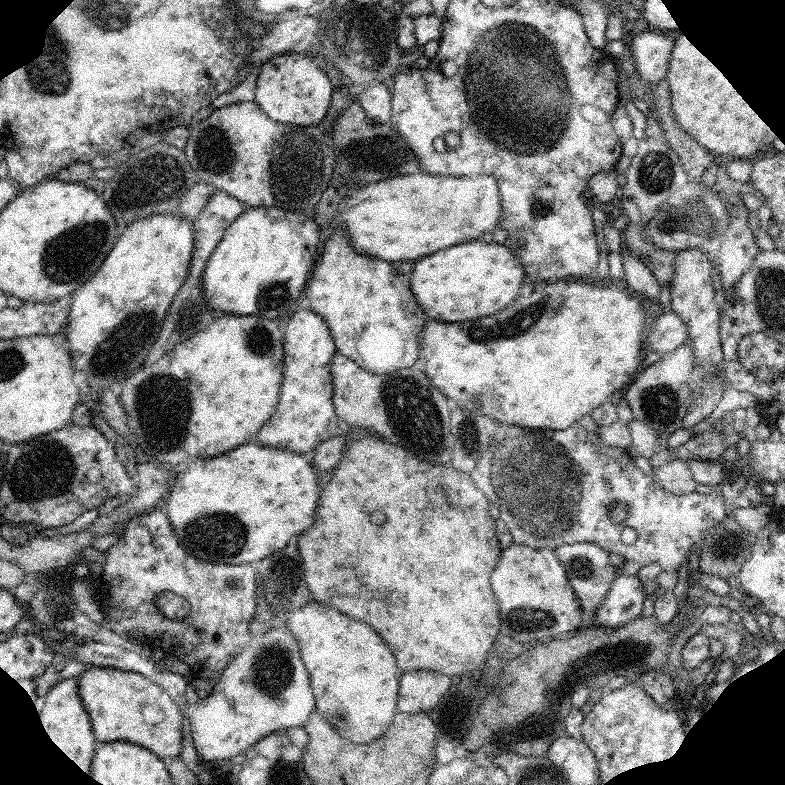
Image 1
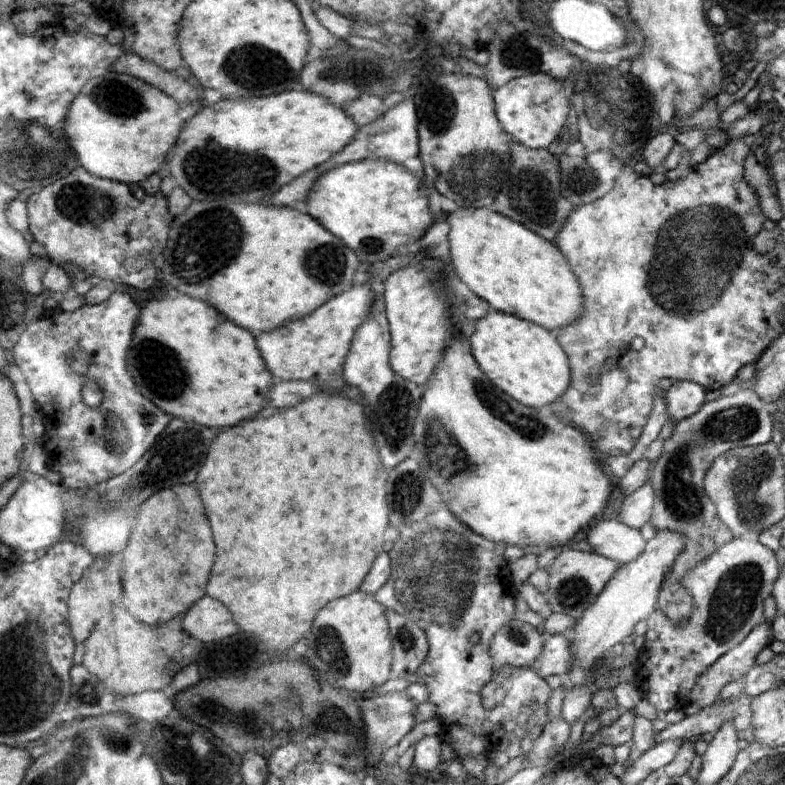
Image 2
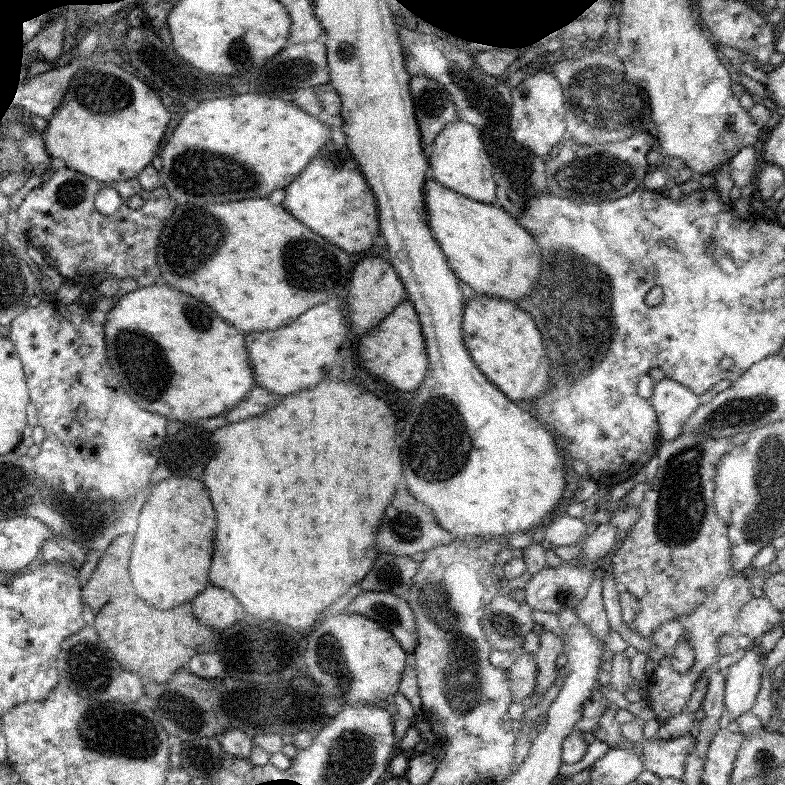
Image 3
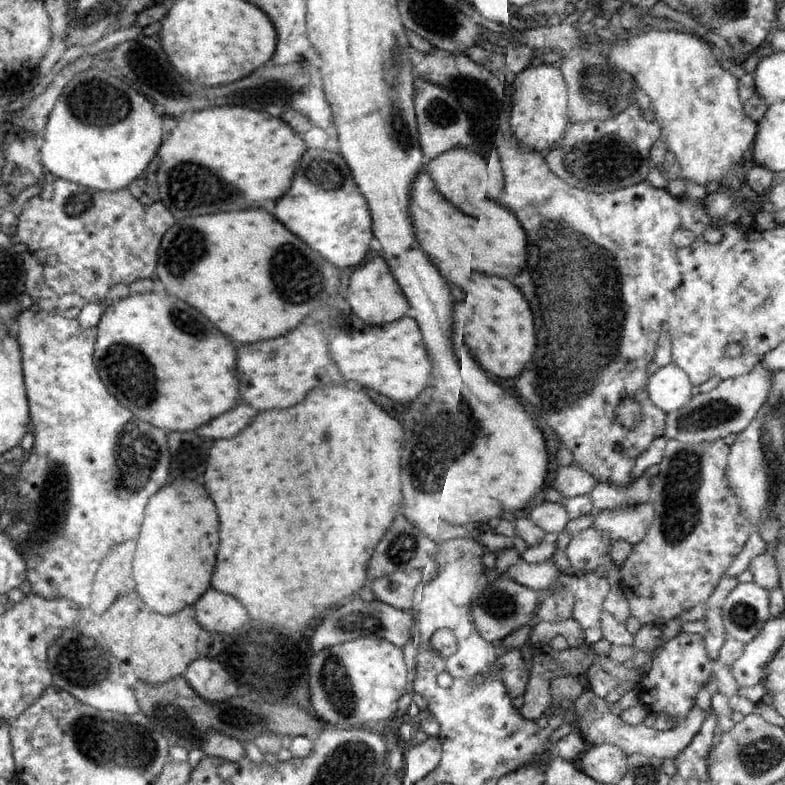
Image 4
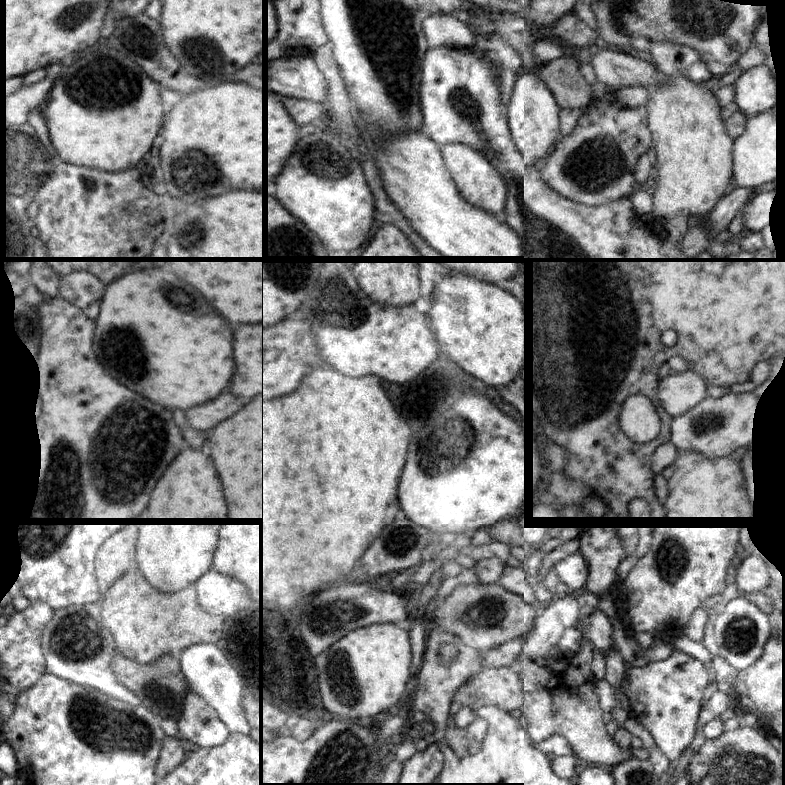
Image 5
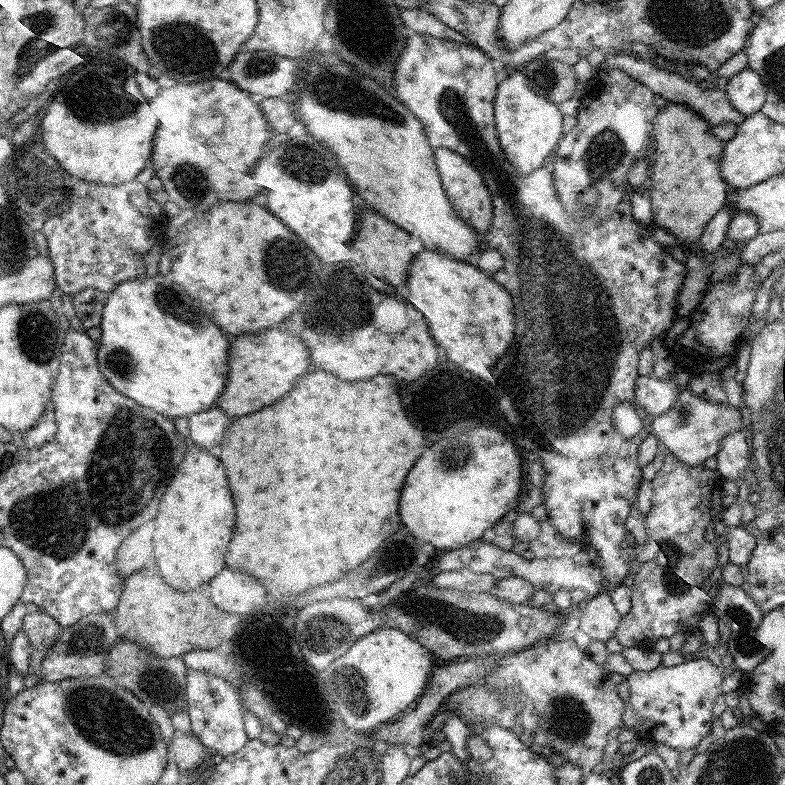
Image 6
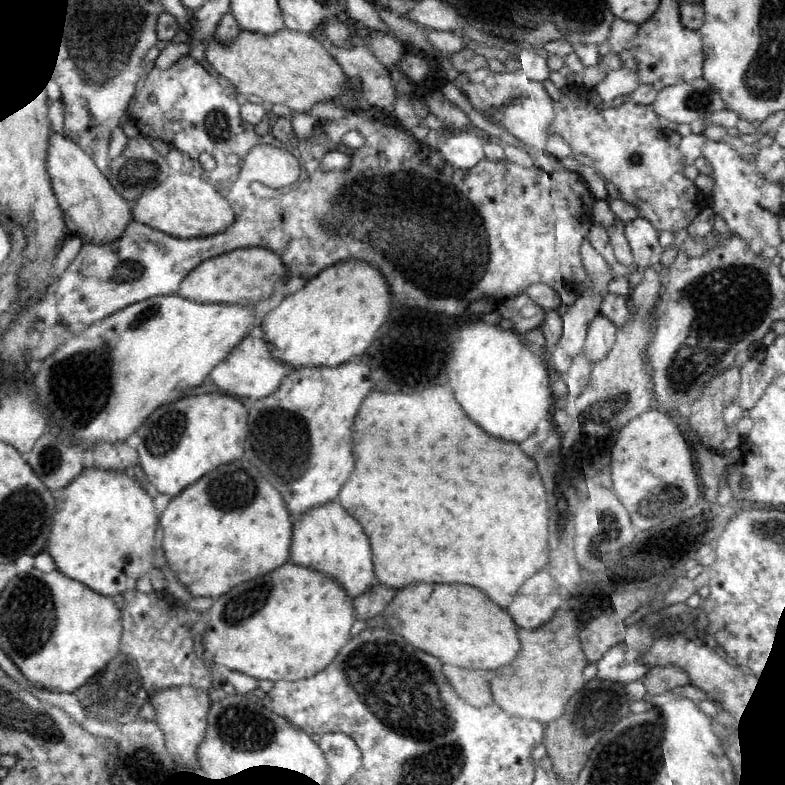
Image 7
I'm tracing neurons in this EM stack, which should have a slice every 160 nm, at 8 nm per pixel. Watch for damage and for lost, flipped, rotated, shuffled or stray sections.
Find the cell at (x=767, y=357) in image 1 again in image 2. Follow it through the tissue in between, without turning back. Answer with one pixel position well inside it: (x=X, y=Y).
(x=681, y=506)

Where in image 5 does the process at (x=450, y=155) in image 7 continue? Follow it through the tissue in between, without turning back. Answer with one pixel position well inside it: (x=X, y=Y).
(x=681, y=391)

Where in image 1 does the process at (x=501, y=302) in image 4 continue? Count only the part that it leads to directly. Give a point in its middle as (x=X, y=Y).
(x=459, y=284)

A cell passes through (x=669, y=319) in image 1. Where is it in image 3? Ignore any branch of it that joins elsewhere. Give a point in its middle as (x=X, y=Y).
(x=565, y=530)

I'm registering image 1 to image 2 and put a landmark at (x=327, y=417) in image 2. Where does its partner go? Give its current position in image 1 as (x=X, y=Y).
(x=363, y=456)

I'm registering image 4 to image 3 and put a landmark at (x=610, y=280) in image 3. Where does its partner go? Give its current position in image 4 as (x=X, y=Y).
(x=611, y=268)

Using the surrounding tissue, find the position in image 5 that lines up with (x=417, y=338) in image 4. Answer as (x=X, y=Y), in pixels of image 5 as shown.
(x=419, y=327)

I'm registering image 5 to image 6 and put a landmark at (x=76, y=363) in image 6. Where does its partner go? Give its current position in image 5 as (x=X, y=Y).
(x=71, y=350)

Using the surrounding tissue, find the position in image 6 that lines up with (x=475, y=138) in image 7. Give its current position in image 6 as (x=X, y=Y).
(x=658, y=402)

